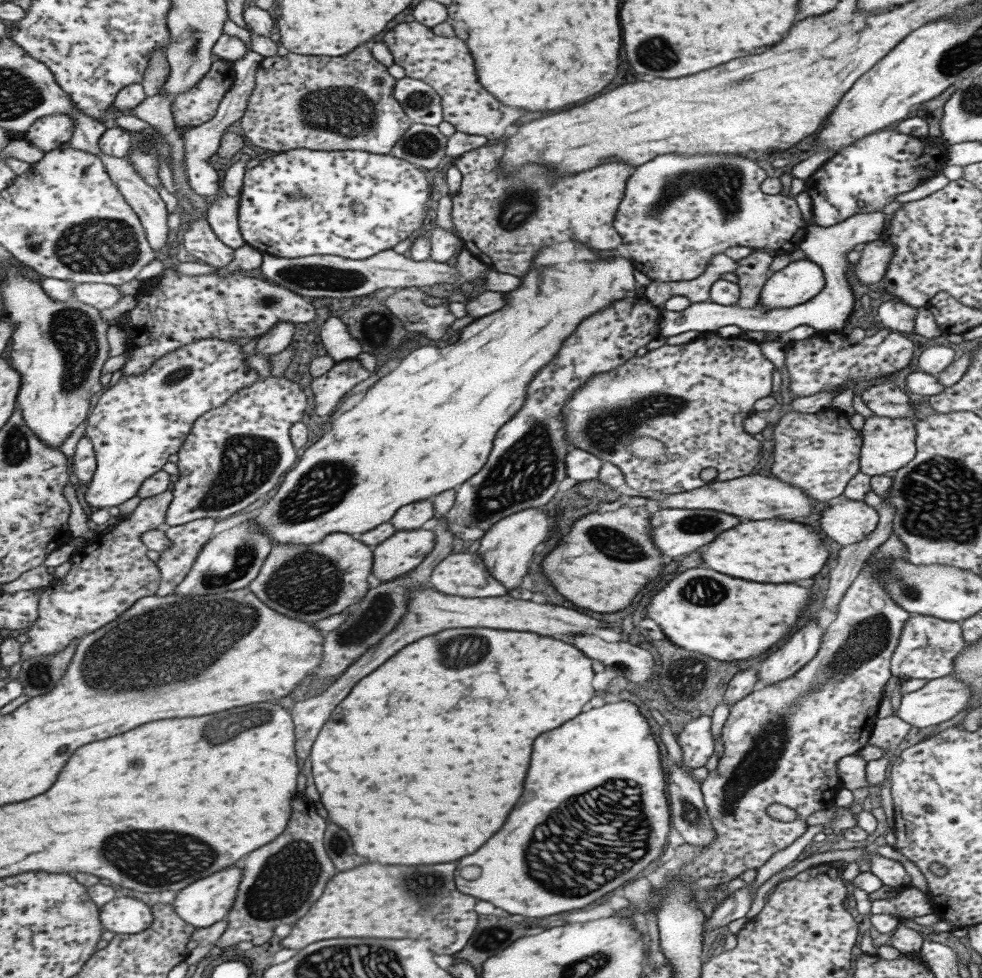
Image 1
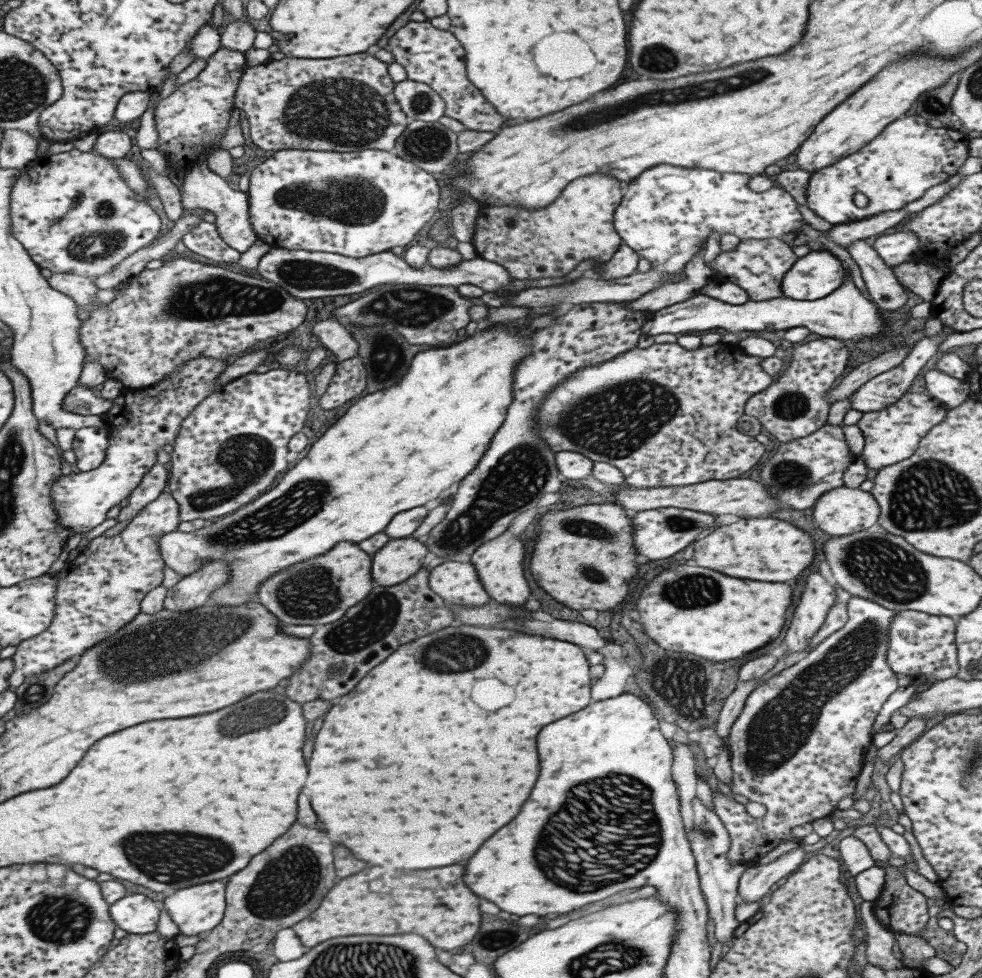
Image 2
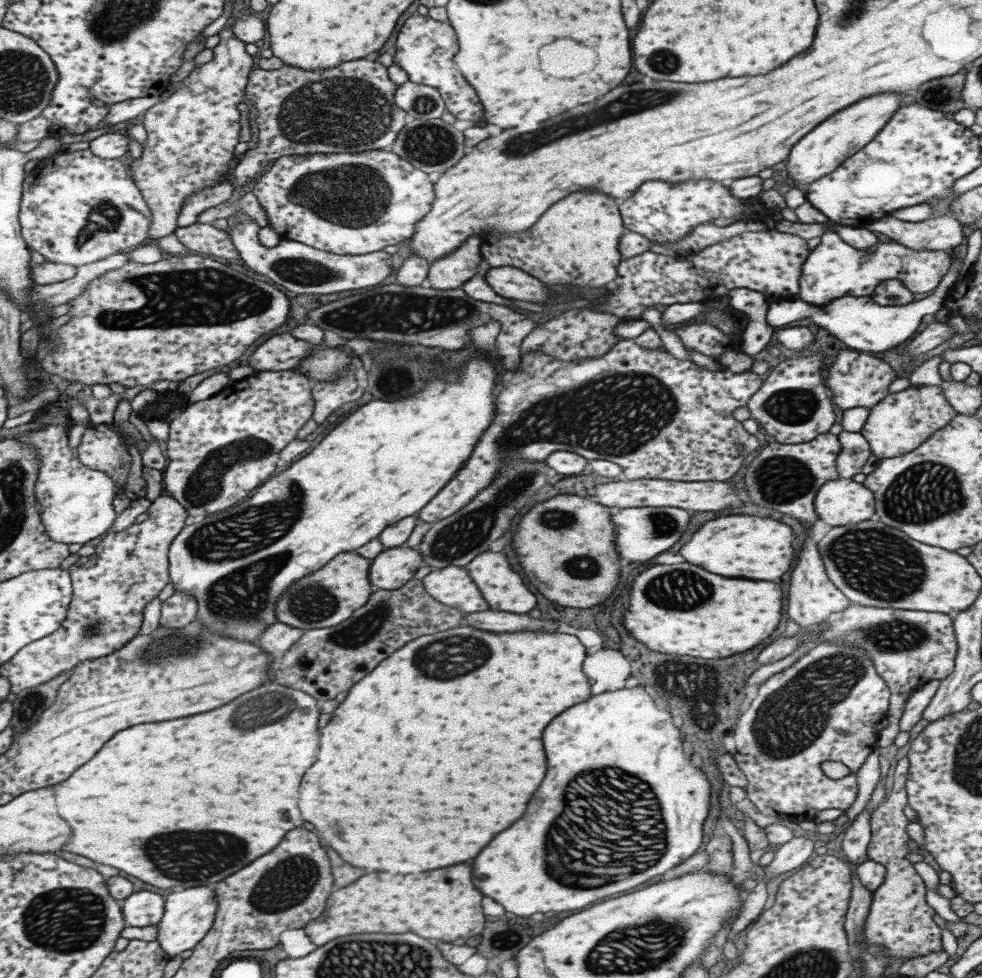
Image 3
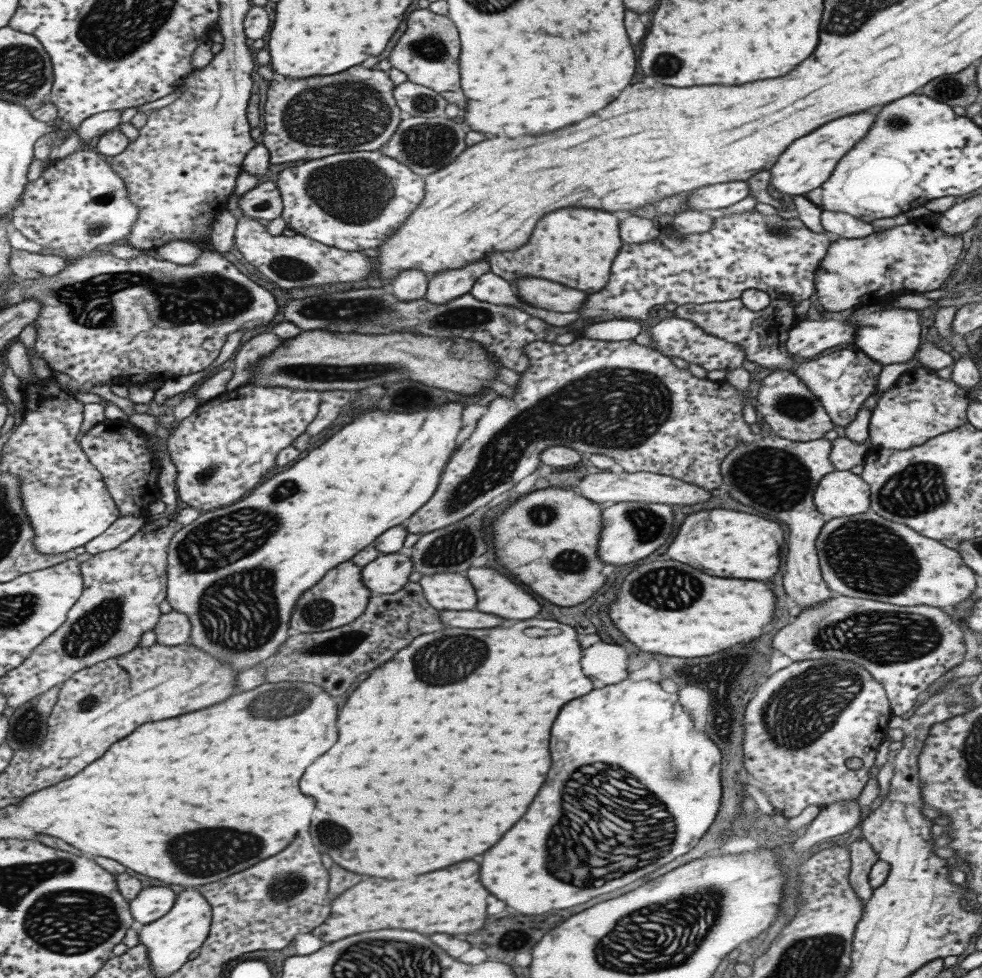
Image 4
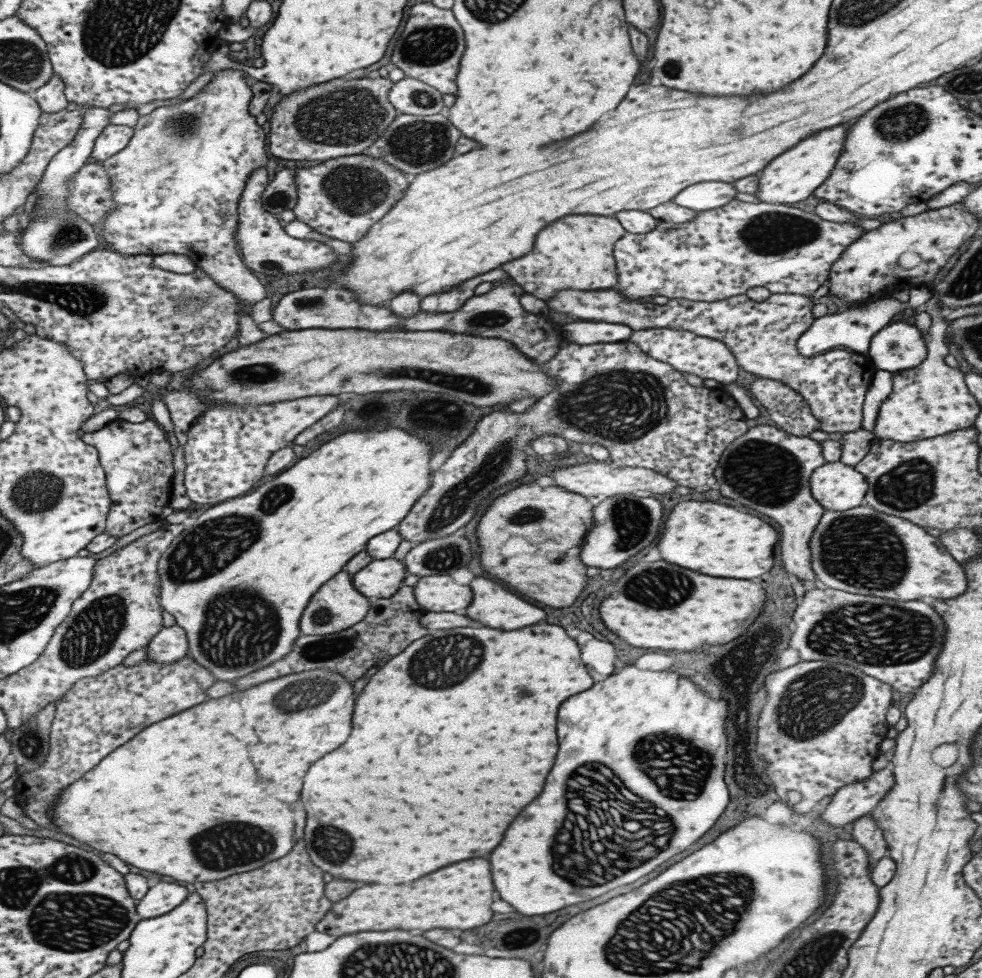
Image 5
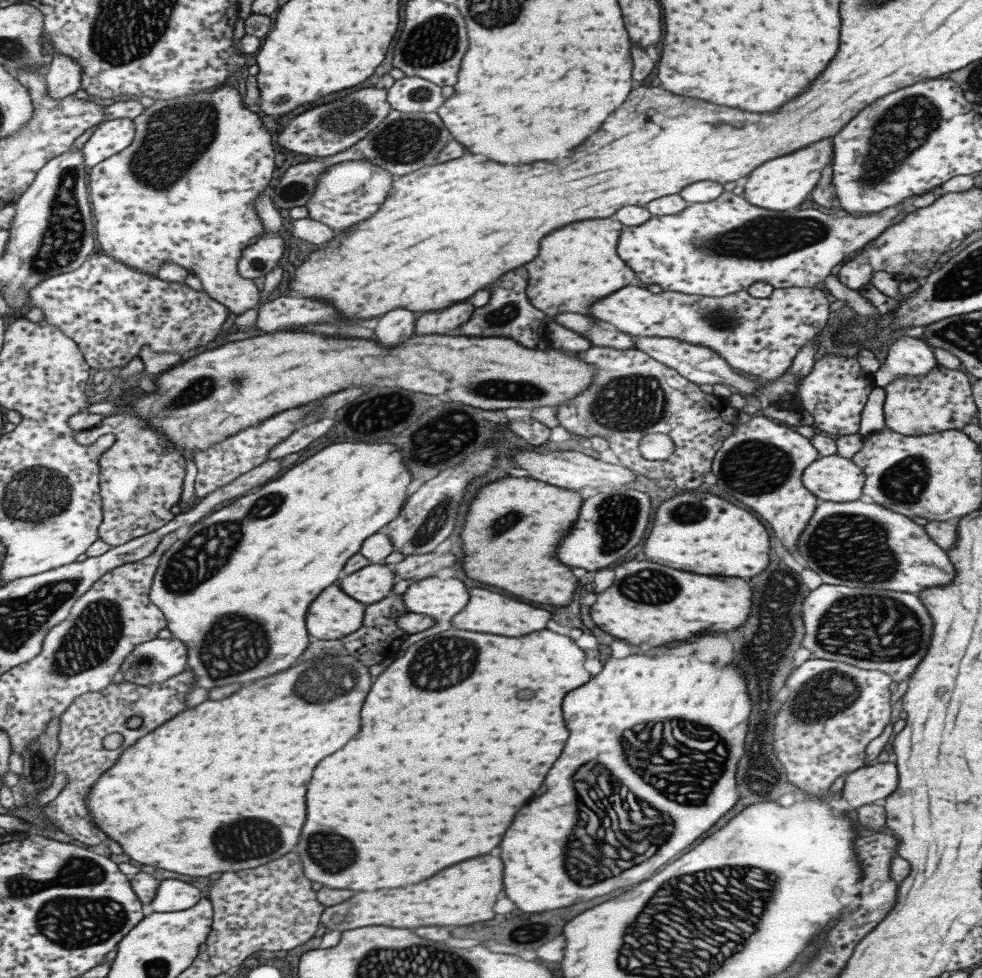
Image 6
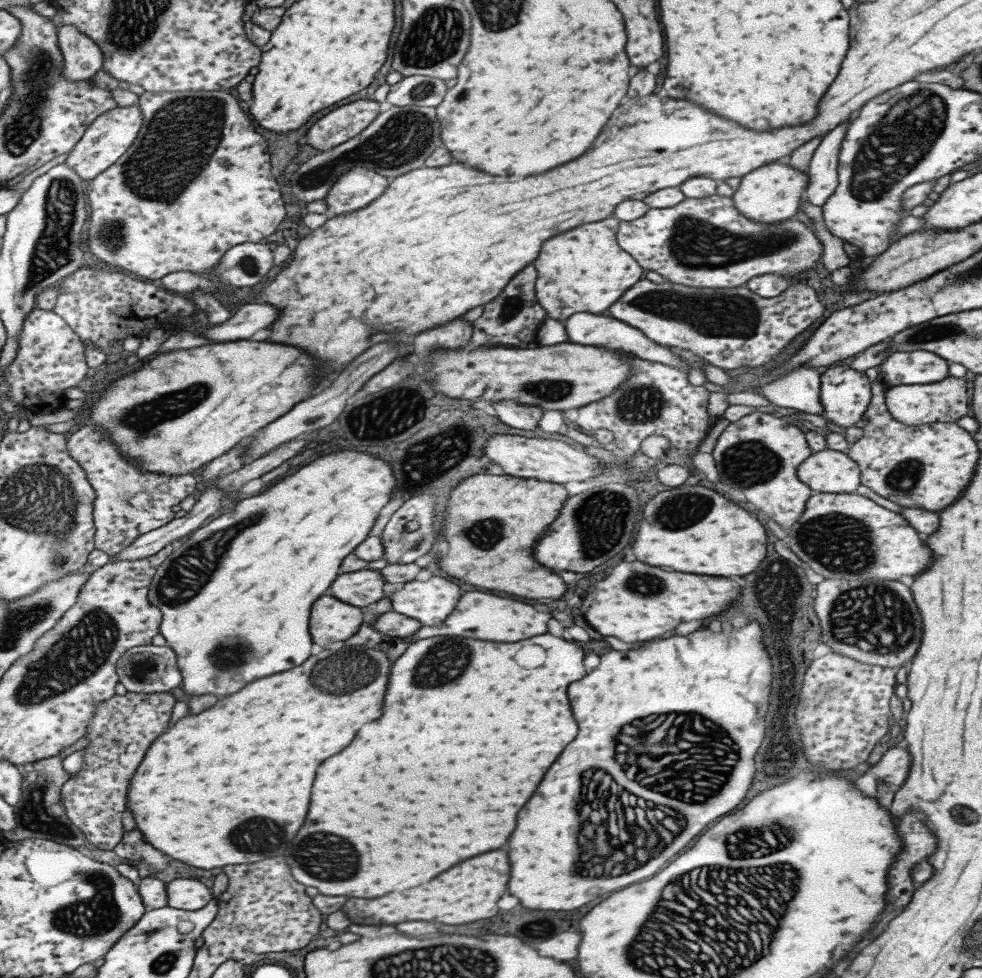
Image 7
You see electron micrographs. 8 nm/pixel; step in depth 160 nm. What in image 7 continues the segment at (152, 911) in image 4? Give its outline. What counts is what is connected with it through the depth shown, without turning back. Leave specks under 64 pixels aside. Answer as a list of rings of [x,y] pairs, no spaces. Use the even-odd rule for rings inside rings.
[[[176,878],[165,884],[166,905],[169,908],[194,911],[203,908],[213,896],[198,880]]]

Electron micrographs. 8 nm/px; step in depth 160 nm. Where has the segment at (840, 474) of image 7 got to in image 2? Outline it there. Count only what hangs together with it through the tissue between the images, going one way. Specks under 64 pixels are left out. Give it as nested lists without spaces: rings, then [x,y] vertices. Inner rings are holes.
[[[831,488],[812,506],[819,530],[831,537],[846,536],[871,527],[880,513],[870,492],[858,488]]]

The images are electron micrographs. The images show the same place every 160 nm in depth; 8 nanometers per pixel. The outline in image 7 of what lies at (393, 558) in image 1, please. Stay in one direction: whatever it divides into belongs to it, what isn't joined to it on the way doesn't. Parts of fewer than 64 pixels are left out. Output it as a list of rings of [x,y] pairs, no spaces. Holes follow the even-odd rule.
[[[361,569],[337,576],[329,586],[329,592],[337,600],[361,610],[384,597],[383,584],[385,581],[379,571]]]

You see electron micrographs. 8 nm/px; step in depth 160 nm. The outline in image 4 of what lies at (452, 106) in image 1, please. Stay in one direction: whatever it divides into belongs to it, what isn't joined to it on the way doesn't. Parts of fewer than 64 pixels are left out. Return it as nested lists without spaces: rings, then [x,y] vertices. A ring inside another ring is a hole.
[[[427,9],[413,10],[405,20],[405,30],[397,40],[389,56],[390,68],[395,68],[406,75],[406,81],[425,86],[449,104],[465,108],[465,96],[461,94],[458,76],[458,58],[460,40],[455,25],[446,17]]]

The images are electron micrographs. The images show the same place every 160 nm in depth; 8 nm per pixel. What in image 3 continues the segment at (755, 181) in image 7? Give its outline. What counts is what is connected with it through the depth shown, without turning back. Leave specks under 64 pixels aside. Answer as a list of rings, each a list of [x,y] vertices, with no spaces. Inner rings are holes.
[[[877,94],[866,96],[864,99],[850,104],[840,112],[829,116],[815,128],[805,133],[789,151],[786,156],[785,170],[793,187],[805,189],[806,186],[828,175],[836,166],[839,166],[854,152],[863,148],[889,121],[893,112],[900,107],[903,96],[901,94]]]

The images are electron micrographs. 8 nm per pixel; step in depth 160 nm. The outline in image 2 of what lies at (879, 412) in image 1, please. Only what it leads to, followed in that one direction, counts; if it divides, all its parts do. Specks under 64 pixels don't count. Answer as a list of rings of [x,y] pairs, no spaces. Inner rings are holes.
[[[943,326],[941,335],[935,335],[933,337],[922,337],[911,348],[910,351],[902,358],[902,361],[893,368],[886,370],[885,372],[877,374],[873,378],[865,381],[855,392],[848,395],[848,400],[851,402],[850,408],[853,410],[859,410],[859,412],[877,412],[882,408],[887,408],[890,404],[897,402],[905,393],[913,378],[917,376],[921,367],[937,350],[937,346],[949,336],[953,334],[953,329]]]

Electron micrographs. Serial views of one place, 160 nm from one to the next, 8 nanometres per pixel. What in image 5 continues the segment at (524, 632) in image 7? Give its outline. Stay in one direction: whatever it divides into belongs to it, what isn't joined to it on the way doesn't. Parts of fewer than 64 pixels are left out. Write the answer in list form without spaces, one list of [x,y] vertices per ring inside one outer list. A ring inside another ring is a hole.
[[[473,578],[469,584],[473,600],[467,606],[467,616],[483,626],[497,630],[515,630],[539,622],[545,612],[523,602],[493,580]]]

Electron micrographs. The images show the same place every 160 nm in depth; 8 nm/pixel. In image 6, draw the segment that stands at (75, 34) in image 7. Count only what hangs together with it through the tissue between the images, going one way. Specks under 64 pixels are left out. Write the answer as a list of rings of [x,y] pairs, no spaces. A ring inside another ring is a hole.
[[[55,54],[51,56],[51,63],[43,71],[45,87],[47,87],[47,95],[50,98],[63,98],[73,95],[81,86],[81,67],[65,56],[65,54]]]

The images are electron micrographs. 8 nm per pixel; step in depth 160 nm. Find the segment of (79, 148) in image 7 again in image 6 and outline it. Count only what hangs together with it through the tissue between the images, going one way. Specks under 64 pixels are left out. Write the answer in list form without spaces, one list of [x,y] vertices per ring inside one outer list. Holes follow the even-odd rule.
[[[127,118],[101,122],[80,148],[84,166],[95,167],[127,147],[134,137],[134,128]]]

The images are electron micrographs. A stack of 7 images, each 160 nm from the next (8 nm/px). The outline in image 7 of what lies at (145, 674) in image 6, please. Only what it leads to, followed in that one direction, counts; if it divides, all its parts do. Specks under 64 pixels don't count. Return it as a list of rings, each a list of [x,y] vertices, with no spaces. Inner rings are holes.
[[[151,643],[143,646],[128,648],[118,658],[115,664],[115,672],[118,682],[121,682],[127,692],[138,692],[153,694],[158,692],[168,692],[182,682],[182,676],[177,668],[176,654],[173,649],[164,644],[156,646]]]

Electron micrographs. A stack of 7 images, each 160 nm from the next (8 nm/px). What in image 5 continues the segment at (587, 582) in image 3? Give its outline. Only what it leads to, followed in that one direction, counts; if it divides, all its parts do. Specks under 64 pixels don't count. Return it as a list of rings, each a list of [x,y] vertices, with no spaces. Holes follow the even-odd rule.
[[[523,484],[497,496],[479,518],[475,530],[481,566],[537,602],[551,608],[571,606],[587,584],[579,548],[591,529],[592,509],[589,499],[557,485]]]

